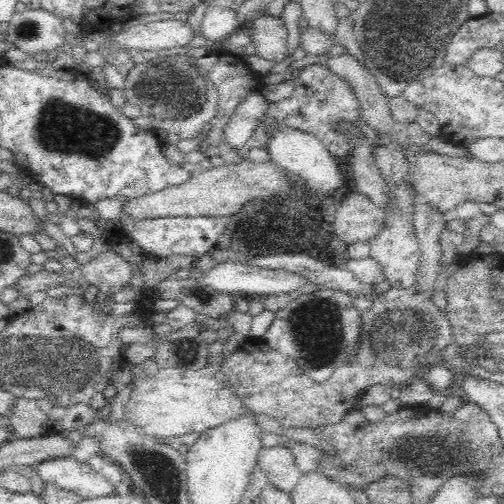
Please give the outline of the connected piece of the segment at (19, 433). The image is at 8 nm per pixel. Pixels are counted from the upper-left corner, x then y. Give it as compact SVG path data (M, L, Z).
M16 398L15 409L9 418L8 429L18 439L42 437L47 414L37 405L37 400Z

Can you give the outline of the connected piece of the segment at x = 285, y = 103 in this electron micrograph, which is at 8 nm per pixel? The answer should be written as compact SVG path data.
M314 63L297 71L293 81L295 84L294 92L290 98L269 103L269 109L265 115L267 126L270 126L276 119L286 119L293 127L304 129L315 135L326 148L326 151L337 159L347 157L353 149L357 148L359 143L366 140L366 134L364 134L362 124L360 124L360 118L362 118L360 102L353 91L352 84L346 78L333 72L327 64Z

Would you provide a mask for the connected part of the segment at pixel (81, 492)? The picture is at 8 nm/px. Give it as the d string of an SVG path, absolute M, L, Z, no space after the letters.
M74 457L42 462L38 464L38 474L44 482L54 483L84 500L123 493L121 486L114 485L86 461L78 461Z

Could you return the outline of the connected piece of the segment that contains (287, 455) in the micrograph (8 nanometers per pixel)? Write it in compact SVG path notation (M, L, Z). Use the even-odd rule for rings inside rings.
M278 445L263 448L257 460L262 464L262 469L266 471L267 480L289 494L290 489L301 475L290 447Z

